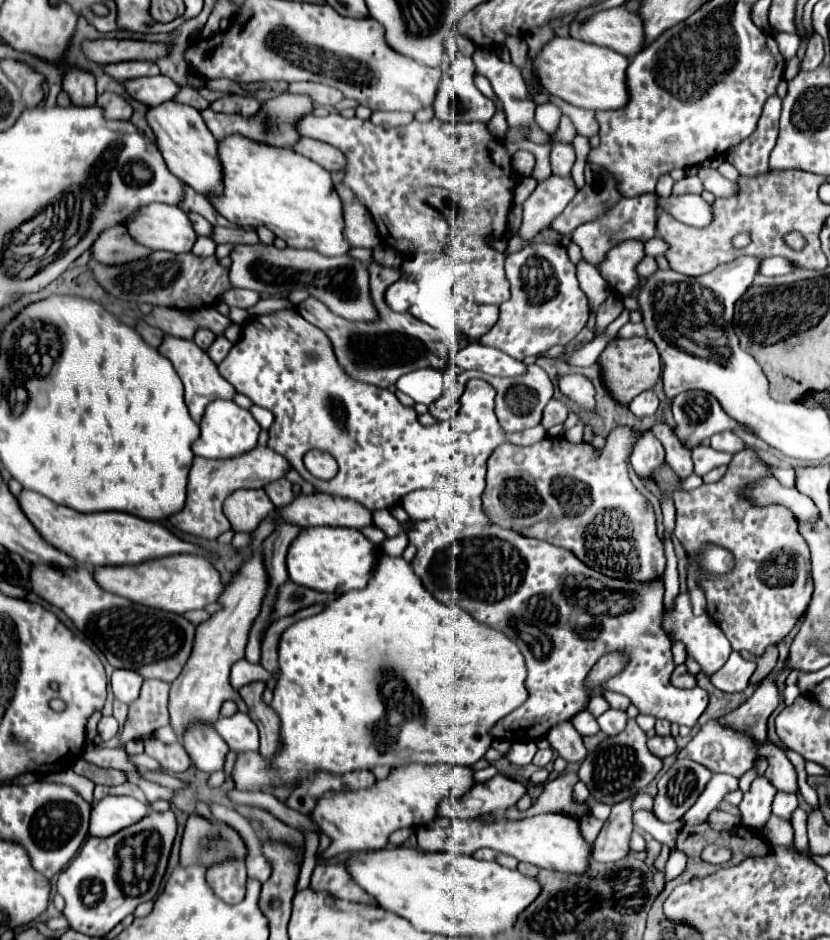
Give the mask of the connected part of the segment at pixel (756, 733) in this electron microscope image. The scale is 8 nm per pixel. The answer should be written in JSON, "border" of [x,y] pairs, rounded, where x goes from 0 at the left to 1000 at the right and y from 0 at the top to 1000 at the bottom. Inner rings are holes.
{"border":[[[928,717],[925,721],[920,721],[911,732],[911,736],[906,738],[906,743],[877,760],[880,770],[884,768],[887,774],[899,777],[911,787],[923,785],[923,766],[940,747],[937,732],[933,730],[933,721],[935,717]]]}

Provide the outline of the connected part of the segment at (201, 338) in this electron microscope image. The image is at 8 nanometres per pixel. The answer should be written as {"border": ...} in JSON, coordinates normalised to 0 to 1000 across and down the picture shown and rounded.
{"border":[[[239,349],[236,355],[234,355],[234,364],[236,364],[243,372],[248,372],[248,370],[258,364],[258,360],[260,360],[260,355],[258,355],[255,351],[251,351],[251,349]]]}

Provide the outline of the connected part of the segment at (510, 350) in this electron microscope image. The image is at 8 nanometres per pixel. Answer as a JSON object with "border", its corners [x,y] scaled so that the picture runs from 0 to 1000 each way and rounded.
{"border":[[[634,260],[629,266],[610,272],[610,296],[614,300],[614,319],[602,323],[602,338],[595,349],[578,360],[581,366],[600,370],[617,381],[631,383],[634,379],[651,379],[670,366],[684,366],[708,340],[708,319],[696,304],[694,298],[694,283],[684,274],[680,262],[672,260]]]}

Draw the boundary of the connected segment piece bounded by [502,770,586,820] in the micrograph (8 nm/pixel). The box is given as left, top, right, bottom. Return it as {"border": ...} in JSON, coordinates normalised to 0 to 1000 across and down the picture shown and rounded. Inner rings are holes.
{"border":[[[692,819],[677,821],[665,832],[658,832],[653,847],[648,849],[648,853],[643,857],[639,857],[639,862],[634,862],[629,866],[622,860],[614,860],[614,862],[605,864],[605,870],[622,872],[622,870],[631,870],[631,868],[653,866],[653,864],[677,864],[684,868],[701,870],[706,864],[706,855],[694,855],[689,851],[689,836],[694,834],[694,826],[696,826],[696,821],[692,821]]]}

